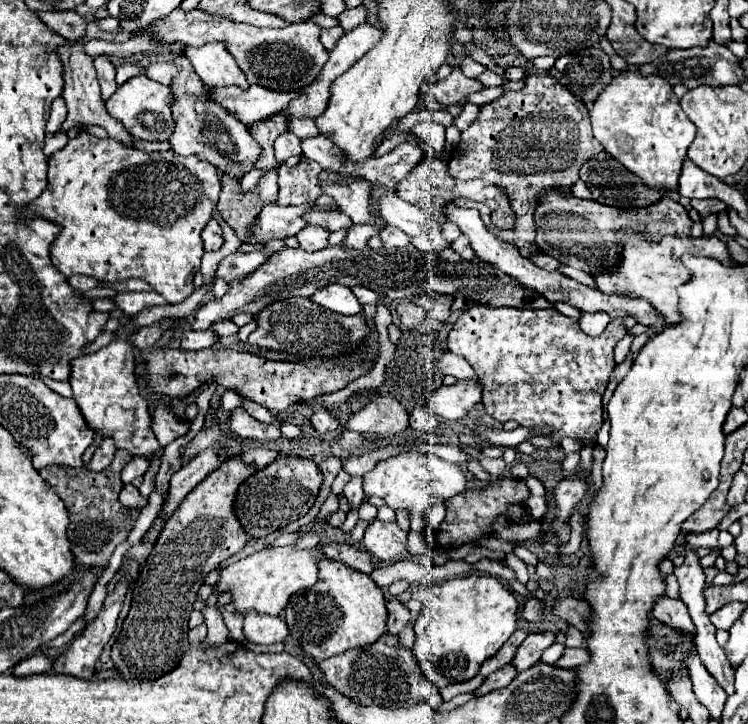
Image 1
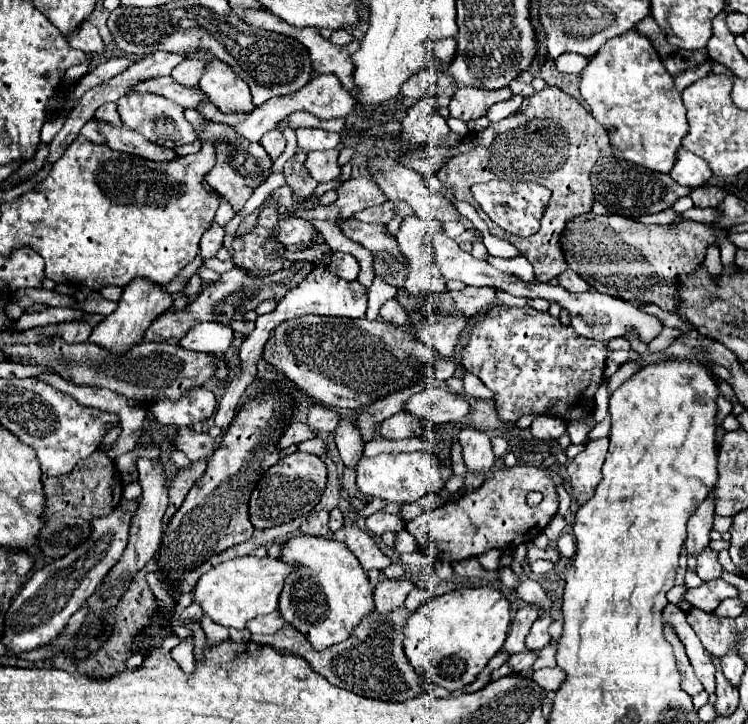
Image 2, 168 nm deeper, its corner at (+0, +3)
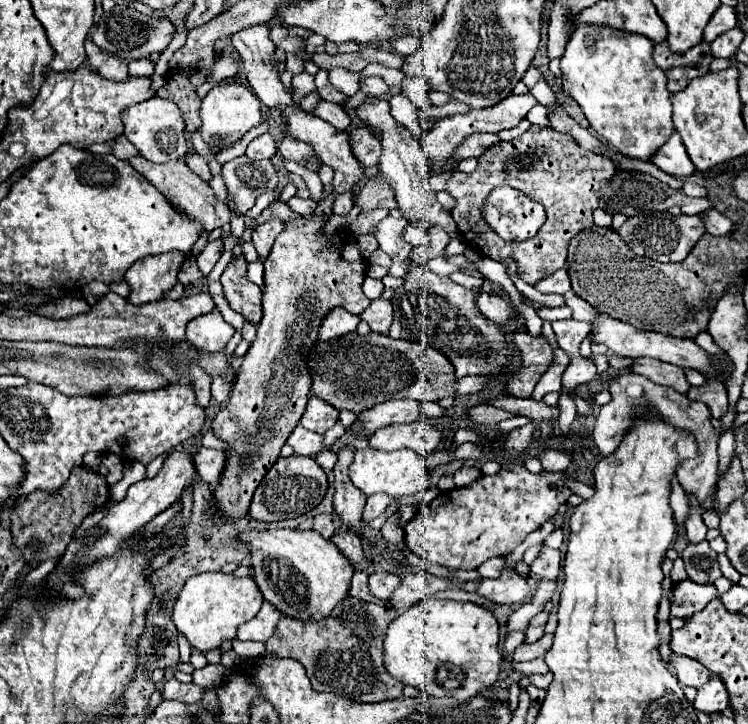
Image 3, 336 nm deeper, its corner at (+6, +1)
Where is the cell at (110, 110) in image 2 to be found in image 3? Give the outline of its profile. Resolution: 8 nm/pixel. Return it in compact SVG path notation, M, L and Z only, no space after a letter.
M118 135L116 139L112 139L112 153L118 159L128 159L130 155L136 155L136 149L132 147L132 143L124 135Z

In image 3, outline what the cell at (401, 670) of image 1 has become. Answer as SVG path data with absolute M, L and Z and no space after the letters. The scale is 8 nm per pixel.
M348 597L324 623L300 623L282 617L276 633L266 641L266 653L300 661L316 691L330 691L360 703L400 699L404 683L392 677L384 665L384 631L396 617L394 607Z

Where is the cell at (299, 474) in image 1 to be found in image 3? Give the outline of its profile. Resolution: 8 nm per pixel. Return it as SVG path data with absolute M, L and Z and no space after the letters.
M290 455L286 459L280 459L272 465L272 469L264 475L258 489L254 491L254 499L250 503L250 517L256 521L284 521L294 519L304 513L308 513L312 507L316 507L324 493L326 493L328 481L322 467L312 457L298 457Z

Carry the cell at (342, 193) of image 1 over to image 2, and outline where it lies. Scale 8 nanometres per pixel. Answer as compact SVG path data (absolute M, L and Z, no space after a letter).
M338 149L332 151L308 151L306 153L306 169L318 181L326 183L340 175L338 167Z

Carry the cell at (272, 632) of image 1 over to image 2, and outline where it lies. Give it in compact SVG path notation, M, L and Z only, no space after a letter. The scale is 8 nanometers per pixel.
M278 611L274 613L268 613L268 615L262 615L262 617L254 617L246 623L246 629L250 633L276 633L278 629L282 629L284 621L282 621L282 615Z

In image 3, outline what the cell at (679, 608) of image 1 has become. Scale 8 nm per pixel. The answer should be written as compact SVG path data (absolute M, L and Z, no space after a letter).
M674 655L672 659L672 665L674 665L674 671L676 671L676 677L680 683L684 685L690 685L690 687L702 687L704 683L708 683L710 679L710 671L704 669L700 663L696 663L694 659L688 659L684 655Z

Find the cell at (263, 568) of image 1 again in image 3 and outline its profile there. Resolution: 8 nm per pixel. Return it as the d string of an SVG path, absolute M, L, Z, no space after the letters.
M200 573L190 577L182 587L172 611L172 621L188 637L192 647L204 651L216 649L226 639L234 639L238 625L252 619L264 603L264 597L252 577L234 577L232 573Z

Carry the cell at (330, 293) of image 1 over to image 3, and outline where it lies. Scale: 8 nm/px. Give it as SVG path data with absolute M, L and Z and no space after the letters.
M334 307L320 323L320 337L324 341L328 339L336 339L338 335L344 335L344 333L350 333L358 327L360 323L360 317L346 311L344 307Z

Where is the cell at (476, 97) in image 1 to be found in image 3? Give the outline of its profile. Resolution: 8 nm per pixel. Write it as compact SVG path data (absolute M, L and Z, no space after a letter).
M540 103L536 104L528 113L527 119L531 124L541 127L551 127L546 108Z

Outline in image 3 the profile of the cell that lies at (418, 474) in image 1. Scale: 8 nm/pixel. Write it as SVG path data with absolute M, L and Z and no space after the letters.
M376 449L356 451L354 463L350 465L350 479L364 495L386 493L390 497L416 495L416 493L424 491L430 483L428 469L424 465L424 457L420 457L416 451L408 451L408 449L394 451L394 453L382 453Z

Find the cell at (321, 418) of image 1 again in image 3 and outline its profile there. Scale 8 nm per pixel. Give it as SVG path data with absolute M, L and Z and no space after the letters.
M310 395L306 411L300 419L300 425L310 429L310 431L316 431L316 433L324 435L328 429L334 427L336 419L338 419L338 409L336 407L332 407L328 403L324 403L322 399Z

